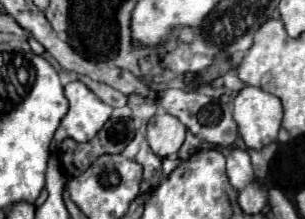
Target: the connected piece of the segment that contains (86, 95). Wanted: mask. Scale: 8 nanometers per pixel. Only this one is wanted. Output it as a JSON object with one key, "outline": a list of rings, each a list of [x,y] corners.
{"outline":[[[81,80],[69,82],[65,86],[65,96],[69,100],[69,110],[53,136],[51,152],[58,151],[65,138],[77,142],[91,140],[111,116],[111,106],[101,102]]]}

